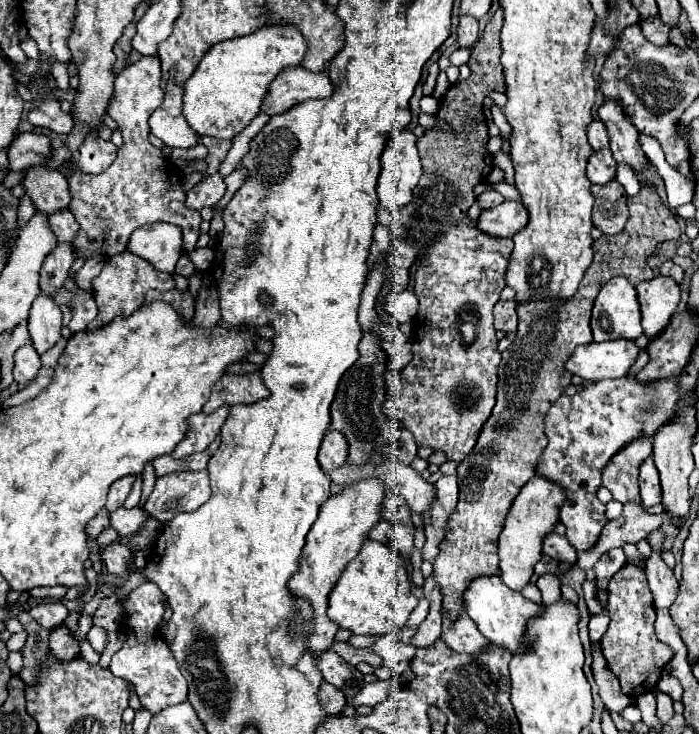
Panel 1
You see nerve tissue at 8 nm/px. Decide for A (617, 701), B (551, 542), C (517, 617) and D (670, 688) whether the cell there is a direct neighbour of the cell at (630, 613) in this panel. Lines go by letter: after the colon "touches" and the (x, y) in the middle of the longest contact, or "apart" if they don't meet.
A: touches (613, 672)
B: apart
C: apart
D: touches (658, 680)

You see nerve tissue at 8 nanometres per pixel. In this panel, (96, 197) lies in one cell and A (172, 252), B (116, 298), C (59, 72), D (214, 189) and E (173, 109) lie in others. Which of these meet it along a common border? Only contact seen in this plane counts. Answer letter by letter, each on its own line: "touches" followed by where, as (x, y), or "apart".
A: touches (161, 222)
B: touches (115, 254)
C: apart
D: touches (187, 207)
E: touches (154, 110)

